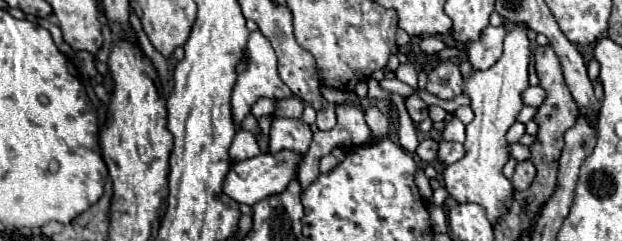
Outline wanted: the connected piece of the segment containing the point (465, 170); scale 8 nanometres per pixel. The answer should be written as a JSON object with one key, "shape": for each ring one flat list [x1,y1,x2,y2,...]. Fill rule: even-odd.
{"shape":[[505,21,503,27,507,29,505,43,503,43,503,55,501,59,491,65,487,71,477,71,471,67,469,61,461,61,459,69,463,75,463,93,469,97,469,107,475,113,475,119,467,125,467,139,463,143,465,157,443,171,445,187,449,195,457,203,477,203,487,209,487,219,491,225,497,225,499,219,511,209,511,197,513,197,513,185,511,181,501,173,503,165,511,157,511,147,505,139,509,127,517,121,517,115,523,107,521,93,529,87,529,55,531,55,531,43,527,37,529,27,523,23,511,23]]}

